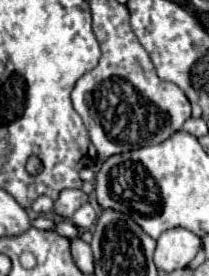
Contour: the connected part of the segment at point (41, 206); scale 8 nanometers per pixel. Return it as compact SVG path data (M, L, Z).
M39 196L39 198L33 202L31 208L33 208L35 214L47 214L47 212L53 210L53 200L47 198L47 196Z

